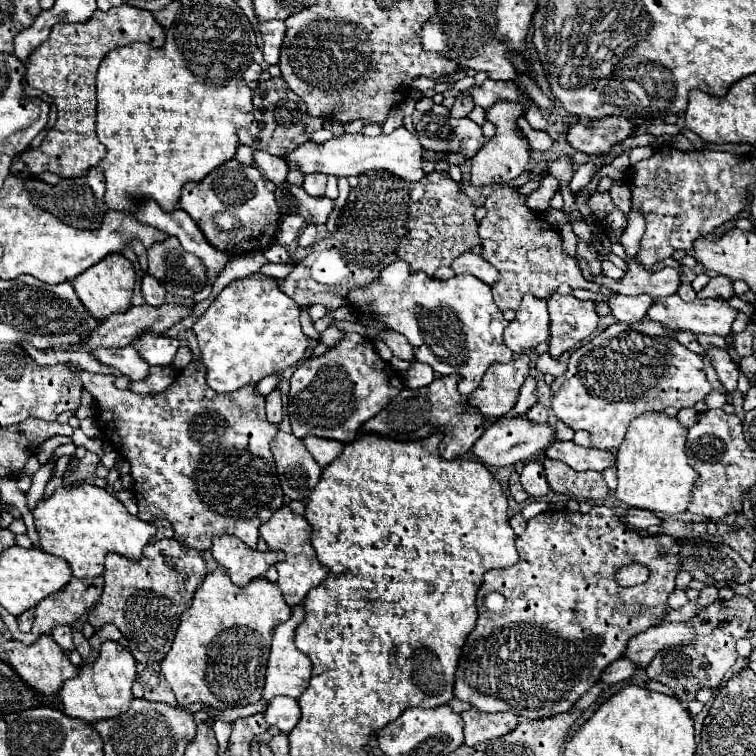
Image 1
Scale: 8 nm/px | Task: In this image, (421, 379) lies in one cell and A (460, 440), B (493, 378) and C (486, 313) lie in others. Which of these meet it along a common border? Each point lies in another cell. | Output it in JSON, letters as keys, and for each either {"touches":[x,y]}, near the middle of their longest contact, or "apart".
{"A":{"touches":[422,386]},"B":"apart","C":{"touches":[427,364]}}

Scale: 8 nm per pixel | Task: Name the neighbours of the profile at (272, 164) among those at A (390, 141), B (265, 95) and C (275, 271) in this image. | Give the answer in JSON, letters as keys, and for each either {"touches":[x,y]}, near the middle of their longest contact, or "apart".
{"A":{"touches":[285,162]},"B":{"touches":[267,152]},"C":"apart"}

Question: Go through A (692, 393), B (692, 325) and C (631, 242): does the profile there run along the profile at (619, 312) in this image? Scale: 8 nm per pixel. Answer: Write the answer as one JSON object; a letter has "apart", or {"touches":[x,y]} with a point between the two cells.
{"A":{"touches":[631,323]},"B":{"touches":[648,308]},"C":"apart"}

